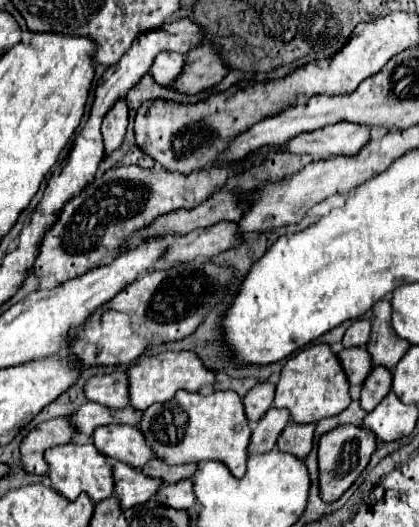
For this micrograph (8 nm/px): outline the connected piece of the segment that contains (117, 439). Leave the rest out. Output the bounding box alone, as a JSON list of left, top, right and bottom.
[93,426,151,468]

